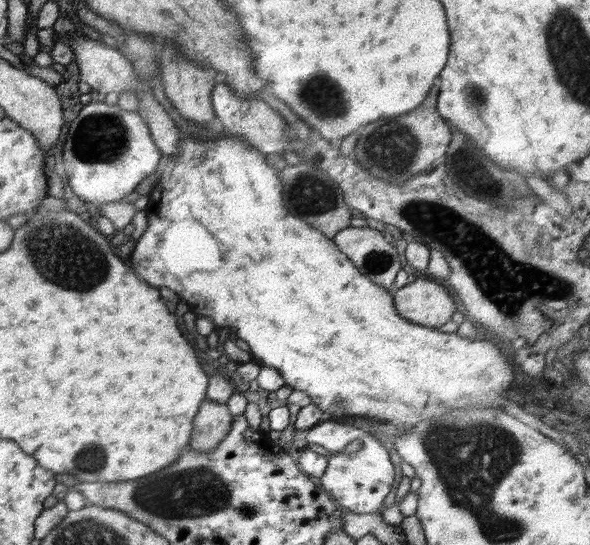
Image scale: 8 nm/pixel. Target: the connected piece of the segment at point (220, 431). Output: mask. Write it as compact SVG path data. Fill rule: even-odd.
M206 399L194 418L189 447L196 452L210 452L222 442L222 438L226 438L235 416L230 414L226 404Z

